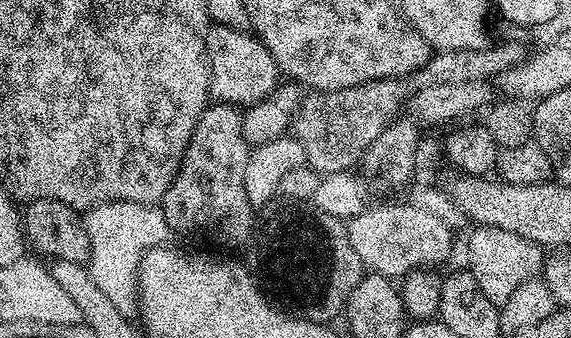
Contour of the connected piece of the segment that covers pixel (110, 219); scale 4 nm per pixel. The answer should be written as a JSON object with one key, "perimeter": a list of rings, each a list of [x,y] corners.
{"perimeter":[[[100,203],[83,215],[90,235],[90,255],[87,262],[91,277],[107,297],[118,305],[125,295],[137,291],[137,271],[141,259],[153,247],[168,244],[171,232],[160,206],[147,203]]]}

